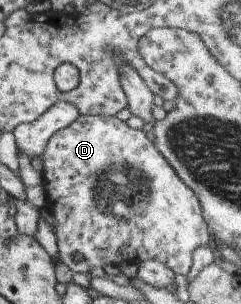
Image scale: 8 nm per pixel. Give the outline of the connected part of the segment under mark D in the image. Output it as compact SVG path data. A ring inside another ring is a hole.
M82 114L76 118L76 121L70 123L66 127L56 131L50 139L46 147L44 147L44 153L41 155L42 160L42 186L46 193L45 203L50 220L52 222L52 229L55 233L58 255L56 255L56 261L52 261L53 265L64 264L72 273L73 272L88 272L92 267L104 267L106 263L118 266L123 263L138 264L140 261L146 261L147 259L156 259L162 263L165 267L168 267L174 274L186 275L188 269L192 264L192 251L196 247L200 246L214 246L210 231L207 229L207 225L202 217L202 209L200 209L200 203L196 199L196 195L192 193L192 190L188 189L170 164L160 155L160 152L154 147L154 144L150 142L145 133L142 130L135 130L128 127L126 122L118 120L116 116L99 116L99 115L86 115ZM74 253L80 255L80 261L74 259Z

